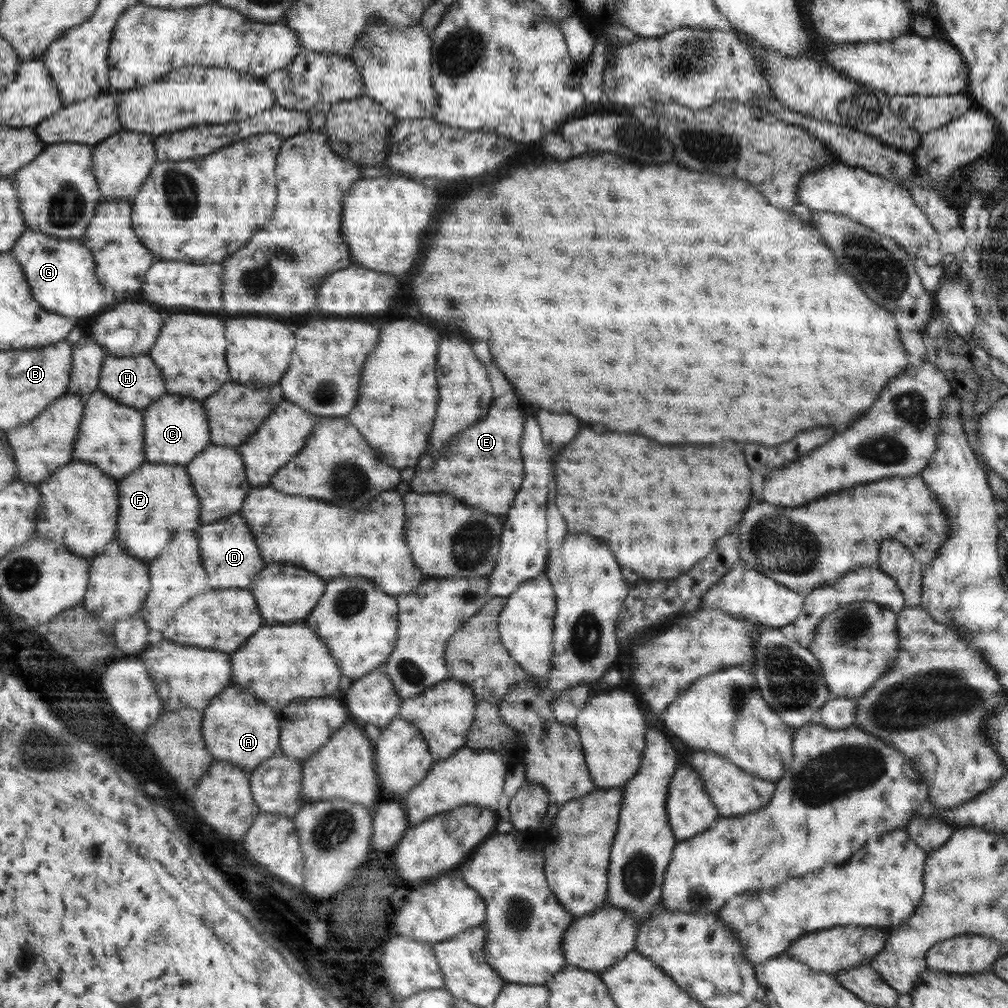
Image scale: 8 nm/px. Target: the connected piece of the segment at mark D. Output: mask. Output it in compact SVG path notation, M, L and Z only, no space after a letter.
M239 513L226 516L215 524L203 524L197 528L199 534L199 556L207 572L210 588L247 588L253 582L253 576L265 565L257 550L254 536Z

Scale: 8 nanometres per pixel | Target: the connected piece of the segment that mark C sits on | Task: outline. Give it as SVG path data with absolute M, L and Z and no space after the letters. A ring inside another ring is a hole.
M165 393L142 414L145 461L155 464L186 465L196 454L210 444L208 422L201 402L188 396Z

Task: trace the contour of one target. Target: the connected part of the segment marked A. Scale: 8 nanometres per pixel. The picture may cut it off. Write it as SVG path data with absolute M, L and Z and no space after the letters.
M237 686L223 688L203 710L201 736L213 758L227 760L249 774L262 760L278 753L279 727L276 711L253 696L247 698L243 698L243 690Z

